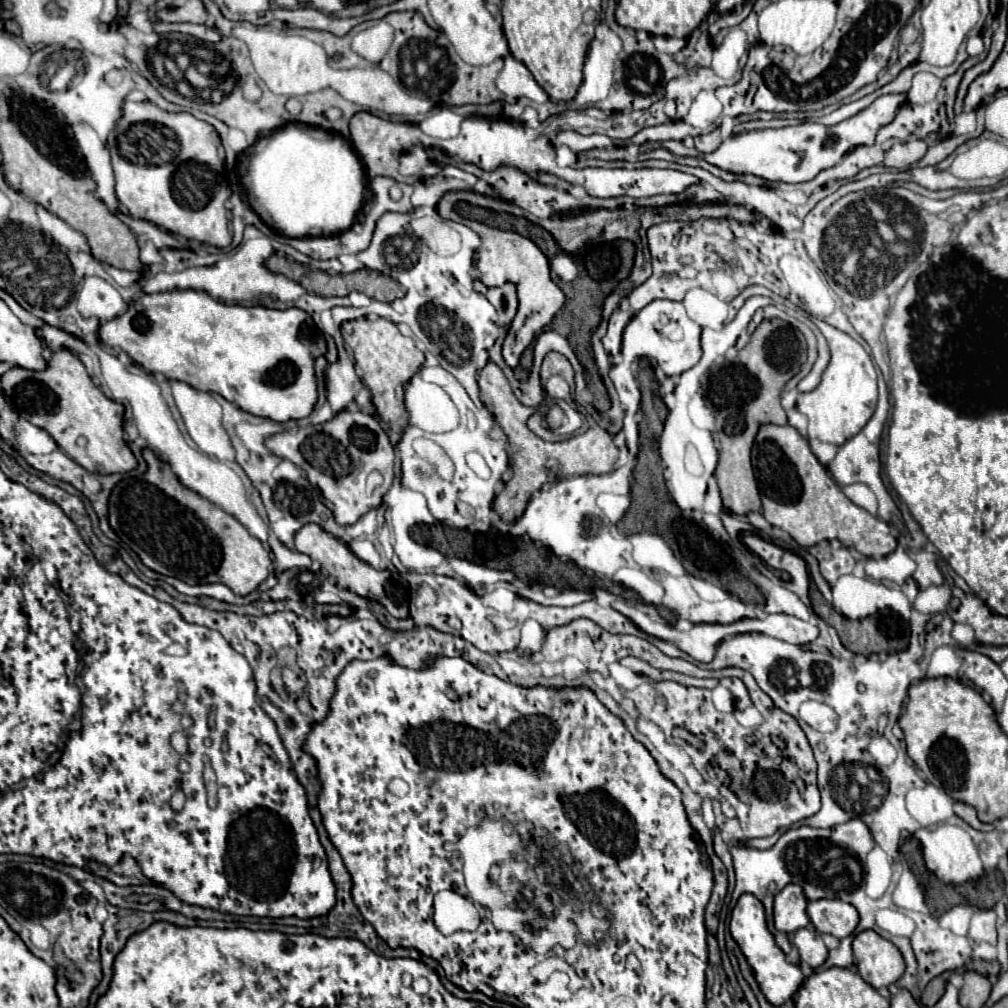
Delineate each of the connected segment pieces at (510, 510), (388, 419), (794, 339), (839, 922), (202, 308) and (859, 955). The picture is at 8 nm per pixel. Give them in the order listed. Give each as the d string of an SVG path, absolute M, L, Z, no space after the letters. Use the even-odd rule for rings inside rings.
M488 361L488 365L480 371L478 385L480 385L482 403L486 405L486 409L494 415L496 423L506 433L510 449L512 449L512 455L510 455L512 479L504 485L504 489L494 499L494 511L504 521L518 519L524 513L530 495L534 491L538 491L544 483L554 483L554 481L558 481L562 477L570 477L570 475L586 475L586 473L602 475L602 473L610 473L614 469L614 463L618 459L618 449L612 443L612 437L602 427L592 425L586 433L580 433L568 441L548 443L548 441L540 439L538 435L534 435L526 427L526 419L532 415L534 409L520 405L520 401L514 397L514 393L510 389L508 379L504 377L504 373L500 371L500 367L494 361Z
M360 317L360 319L348 321L346 341L354 353L356 367L360 369L362 381L372 391L372 399L376 403L378 415L382 417L384 423L388 423L390 429L404 433L408 425L408 413L404 407L404 385L422 367L424 353L416 347L414 339L404 337L392 321L382 317L376 317L376 319Z
M780 319L762 321L754 331L750 343L738 351L732 363L724 365L718 375L708 383L706 397L714 405L716 435L720 437L720 459L716 467L716 481L720 487L722 503L730 513L746 515L760 511L760 493L756 487L754 471L750 465L750 449L762 423L786 425L786 413L780 405L784 385L800 371L806 359L806 341L800 331Z
M840 899L810 901L806 913L818 933L830 933L838 939L852 935L858 925L858 911Z
M166 291L142 295L132 301L128 311L100 327L102 343L120 347L148 373L162 373L166 379L190 383L198 391L222 395L242 411L272 421L290 421L308 417L318 401L314 361L326 353L326 339L312 317L296 307L286 311L266 307L226 305L204 291Z
M862 931L852 941L854 959L860 977L874 989L896 983L904 973L900 951L876 931Z

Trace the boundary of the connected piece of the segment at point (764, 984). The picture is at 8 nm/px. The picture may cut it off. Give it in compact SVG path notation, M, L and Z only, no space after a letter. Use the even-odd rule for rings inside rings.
M746 893L738 899L736 907L732 909L732 917L730 917L730 933L732 933L732 939L738 943L738 947L742 949L746 961L750 963L750 967L754 971L754 977L756 977L764 997L774 1005L782 1005L788 999L792 999L794 993L798 991L798 987L802 985L804 975L802 975L800 967L788 963L784 959L784 953L776 947L776 941L774 941L772 933L766 927L764 907L754 895Z

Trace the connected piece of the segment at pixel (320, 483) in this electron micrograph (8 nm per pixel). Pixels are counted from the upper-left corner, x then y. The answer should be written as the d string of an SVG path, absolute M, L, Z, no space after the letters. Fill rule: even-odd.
M340 411L332 421L324 423L320 431L312 435L304 433L276 433L266 439L266 447L298 467L308 475L308 481L322 491L324 505L334 513L336 523L346 527L354 525L370 509L376 509L382 503L384 493L388 491L394 479L394 449L388 441L388 435L382 431L376 417L362 411ZM378 471L384 477L380 493L366 493L366 477Z

